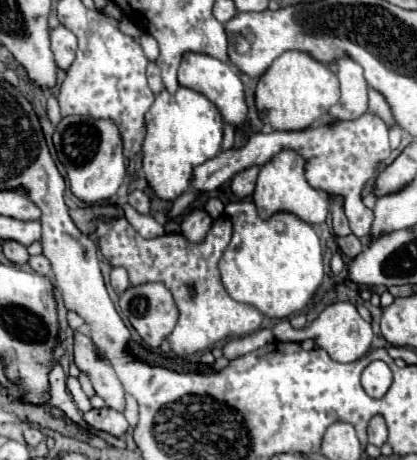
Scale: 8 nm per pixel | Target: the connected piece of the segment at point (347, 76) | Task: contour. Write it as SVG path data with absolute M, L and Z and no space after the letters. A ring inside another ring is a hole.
M351 58L337 60L341 100L329 110L335 120L355 120L367 112L367 82L361 66Z

